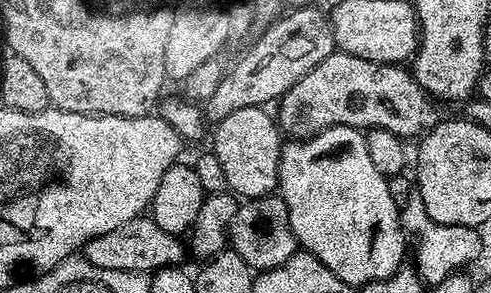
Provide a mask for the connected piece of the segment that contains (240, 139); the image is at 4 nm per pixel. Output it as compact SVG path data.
M266 107L239 109L236 113L228 113L228 117L213 128L212 153L220 161L220 169L224 169L227 188L243 200L272 195L278 189L278 166L284 135L275 116L268 112Z

